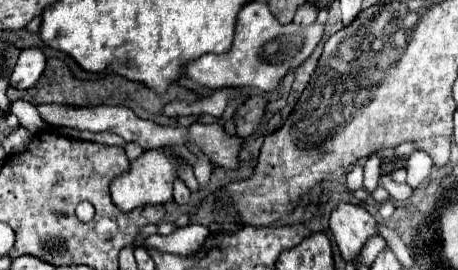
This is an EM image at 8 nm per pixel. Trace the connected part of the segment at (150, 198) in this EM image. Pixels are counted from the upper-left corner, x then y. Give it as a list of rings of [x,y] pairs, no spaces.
[[[159,148],[143,152],[139,158],[131,162],[131,170],[119,178],[113,180],[111,184],[111,196],[113,202],[123,210],[129,212],[137,206],[143,204],[165,204],[173,200],[173,182],[179,178],[179,168],[185,166],[187,162],[179,156],[173,156],[169,152],[163,152]]]

